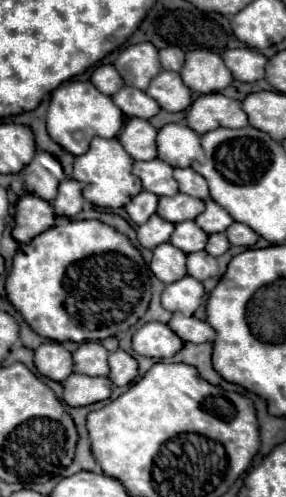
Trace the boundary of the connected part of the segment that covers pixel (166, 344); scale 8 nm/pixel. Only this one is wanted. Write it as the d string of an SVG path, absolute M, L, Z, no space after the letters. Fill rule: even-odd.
M162 322L144 324L132 338L132 348L140 356L150 358L172 358L184 342Z

